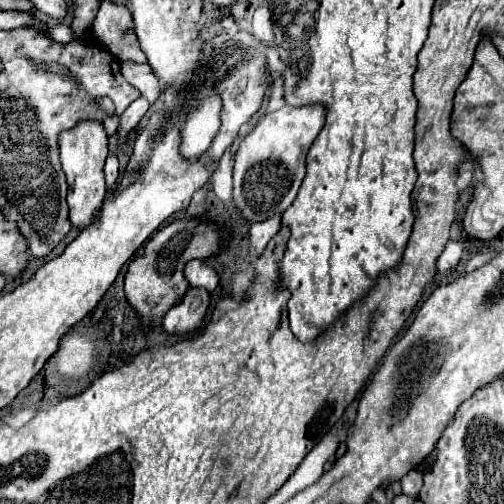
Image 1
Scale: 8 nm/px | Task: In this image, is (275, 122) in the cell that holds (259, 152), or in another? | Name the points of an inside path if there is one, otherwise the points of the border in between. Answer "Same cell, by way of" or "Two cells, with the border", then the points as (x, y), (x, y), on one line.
Same cell, by way of (271, 137)

